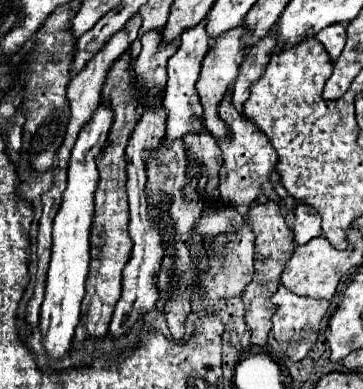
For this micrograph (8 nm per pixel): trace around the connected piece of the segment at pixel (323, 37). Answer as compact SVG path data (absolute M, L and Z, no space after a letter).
M332 24L316 34L316 40L326 48L332 62L340 56L344 42L346 42L346 26L344 24Z

